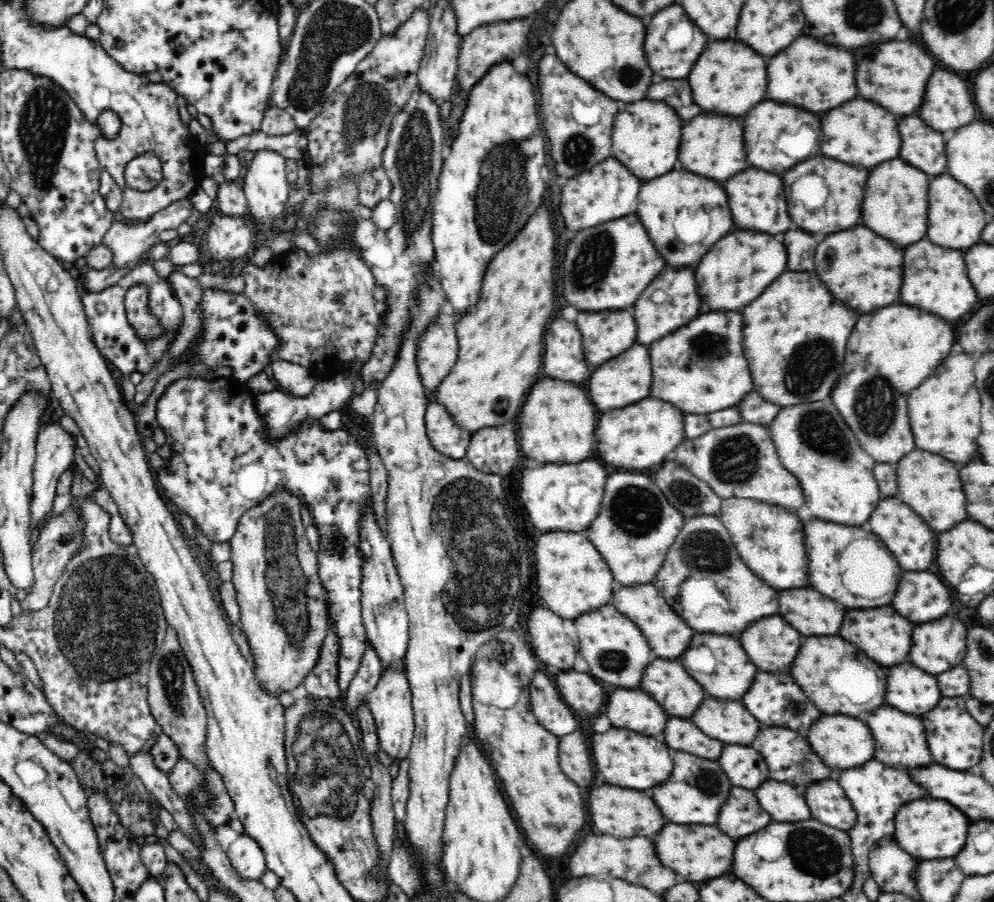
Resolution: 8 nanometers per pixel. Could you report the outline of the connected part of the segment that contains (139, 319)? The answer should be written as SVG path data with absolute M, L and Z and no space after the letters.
M145 284L132 285L124 296L126 319L136 337L144 342L168 337L165 326L161 324L149 308L150 290Z

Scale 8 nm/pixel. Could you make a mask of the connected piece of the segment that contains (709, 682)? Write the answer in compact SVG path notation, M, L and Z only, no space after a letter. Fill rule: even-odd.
M696 634L696 638L692 640L690 648L698 648L698 646L708 646L714 652L716 668L714 668L712 674L708 674L708 672L702 672L702 670L690 670L690 666L688 666L688 672L704 686L704 690L708 694L714 694L718 698L730 698L730 700L742 698L750 690L750 686L754 684L754 676L756 676L758 668L748 658L748 654L742 648L740 640L736 640L732 636L718 636L718 634Z

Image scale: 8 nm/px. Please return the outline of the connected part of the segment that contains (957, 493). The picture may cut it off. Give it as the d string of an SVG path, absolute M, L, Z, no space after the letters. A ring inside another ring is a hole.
M914 450L906 454L896 464L898 486L904 502L916 510L934 530L950 530L958 522L966 520L966 494L960 486L958 468L938 454L928 454L924 450Z

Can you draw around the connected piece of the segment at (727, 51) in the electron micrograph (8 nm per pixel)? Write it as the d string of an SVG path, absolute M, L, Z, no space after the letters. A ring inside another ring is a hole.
M716 40L708 44L704 54L698 58L690 74L690 86L694 90L694 100L704 110L744 114L764 100L768 88L768 62L754 48L740 40Z

